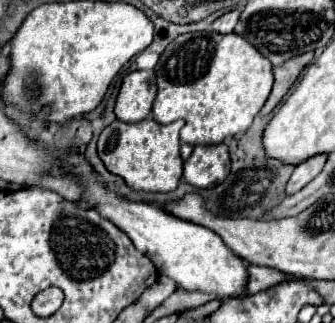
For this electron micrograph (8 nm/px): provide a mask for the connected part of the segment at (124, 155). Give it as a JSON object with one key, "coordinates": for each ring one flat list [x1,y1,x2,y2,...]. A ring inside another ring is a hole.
{"coordinates":[[115,120,99,136,99,158,109,172,121,176,133,190,173,192,183,172,183,160,179,156,179,130,183,124,185,122,181,120,167,126,157,124,155,120,143,120,137,124,125,124]]}

